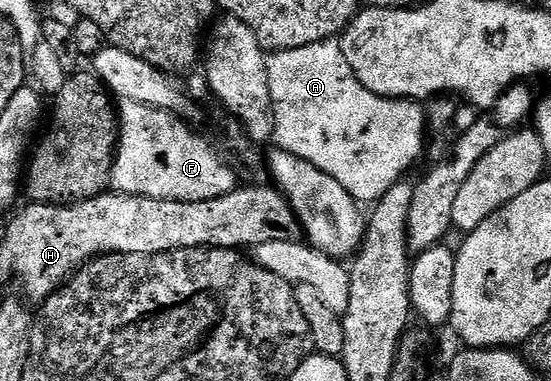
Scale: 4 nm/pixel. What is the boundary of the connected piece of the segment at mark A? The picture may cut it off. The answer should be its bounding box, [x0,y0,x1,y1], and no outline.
[269,38,428,205]

